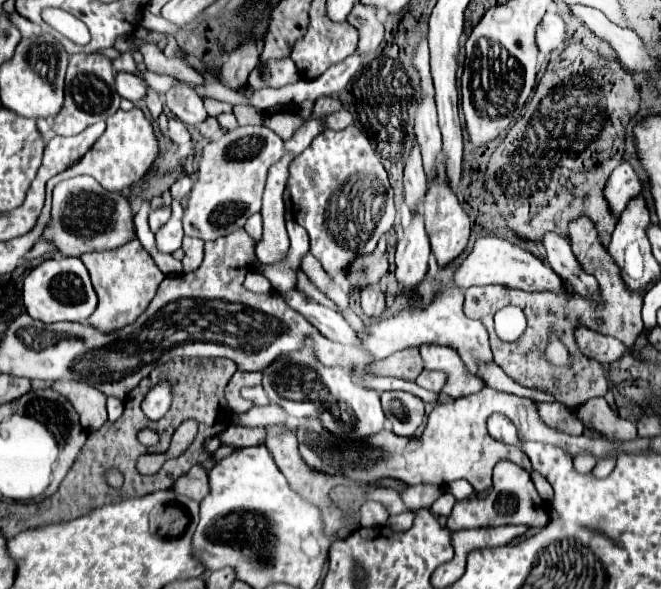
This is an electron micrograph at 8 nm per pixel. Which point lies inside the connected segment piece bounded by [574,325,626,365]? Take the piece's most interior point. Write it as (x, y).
(603, 348)

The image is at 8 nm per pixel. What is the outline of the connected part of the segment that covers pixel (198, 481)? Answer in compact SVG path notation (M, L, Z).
M194 465L186 475L178 477L172 485L174 493L184 495L192 501L202 501L208 495L208 473L200 465Z

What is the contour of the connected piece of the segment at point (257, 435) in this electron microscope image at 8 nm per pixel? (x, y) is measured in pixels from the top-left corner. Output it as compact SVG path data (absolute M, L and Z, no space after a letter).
M230 426L218 437L222 445L242 449L242 447L252 447L254 443L264 443L266 441L266 431L262 427L252 429L252 427Z

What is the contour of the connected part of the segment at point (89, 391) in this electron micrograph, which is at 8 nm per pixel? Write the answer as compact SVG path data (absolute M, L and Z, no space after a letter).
M64 379L54 381L50 389L60 393L74 405L80 417L80 425L86 433L98 430L107 421L106 395L102 395L98 389L82 381L64 381Z

